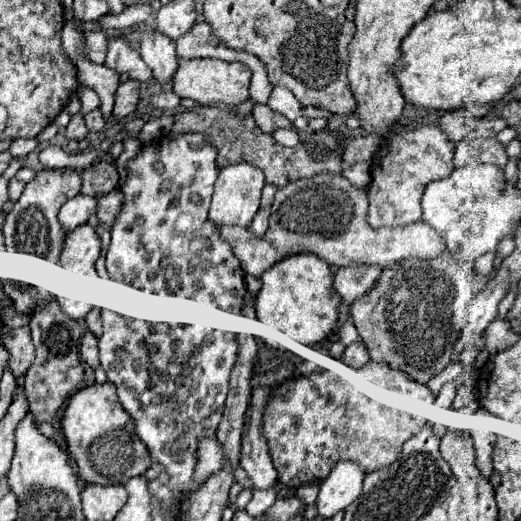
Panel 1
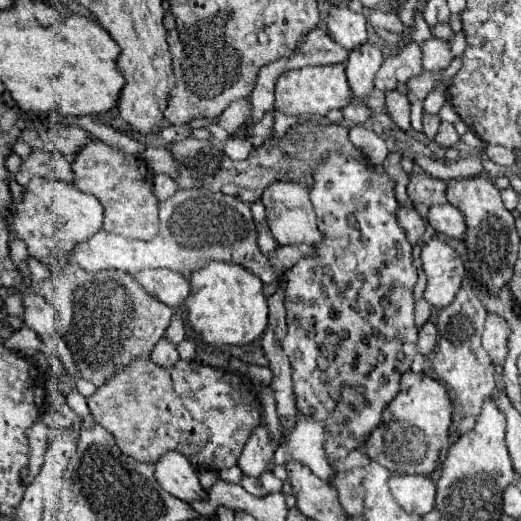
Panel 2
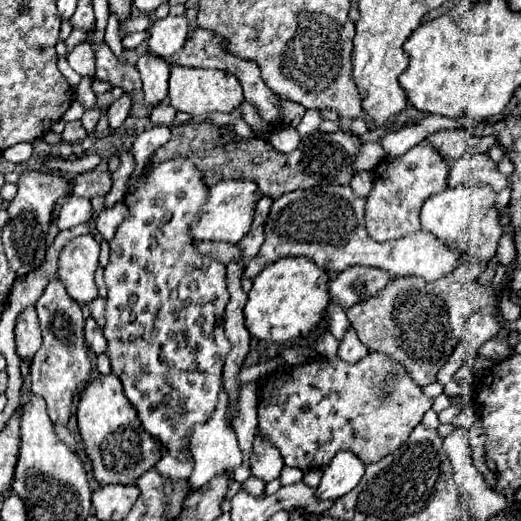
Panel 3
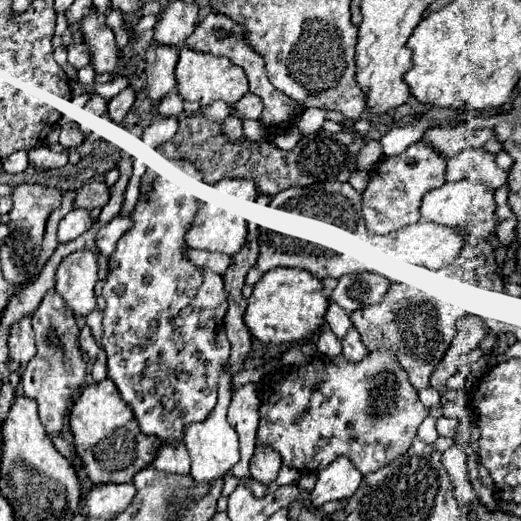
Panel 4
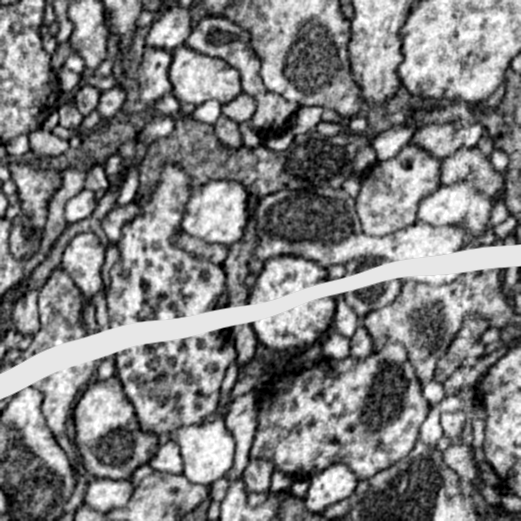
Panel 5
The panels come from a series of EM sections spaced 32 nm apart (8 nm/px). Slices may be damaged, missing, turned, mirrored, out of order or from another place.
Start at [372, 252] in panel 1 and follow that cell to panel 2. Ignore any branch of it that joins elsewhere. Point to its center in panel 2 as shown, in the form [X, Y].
[196, 226]

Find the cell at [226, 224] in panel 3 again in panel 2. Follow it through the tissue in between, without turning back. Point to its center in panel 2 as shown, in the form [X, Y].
[288, 213]

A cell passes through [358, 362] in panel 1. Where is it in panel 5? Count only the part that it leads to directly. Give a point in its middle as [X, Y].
[360, 346]

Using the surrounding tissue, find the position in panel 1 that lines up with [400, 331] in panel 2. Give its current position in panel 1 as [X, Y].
[117, 342]

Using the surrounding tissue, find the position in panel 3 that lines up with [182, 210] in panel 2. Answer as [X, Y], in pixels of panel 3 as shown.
[344, 205]

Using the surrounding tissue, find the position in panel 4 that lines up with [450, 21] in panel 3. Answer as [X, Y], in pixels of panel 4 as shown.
[454, 11]

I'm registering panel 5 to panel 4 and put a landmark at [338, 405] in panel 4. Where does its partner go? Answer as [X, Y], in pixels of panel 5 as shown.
[341, 410]

